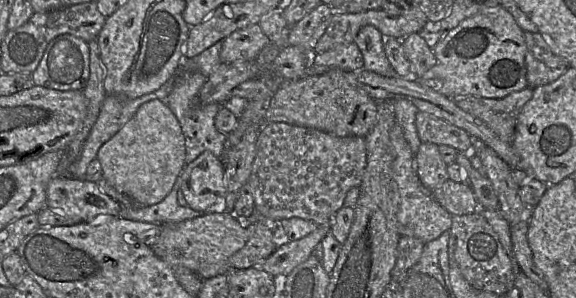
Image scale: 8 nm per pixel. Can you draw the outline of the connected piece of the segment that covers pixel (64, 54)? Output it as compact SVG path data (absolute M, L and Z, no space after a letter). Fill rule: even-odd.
M62 34L51 40L37 68L32 72L35 86L59 90L83 90L89 78L89 47L81 38Z

